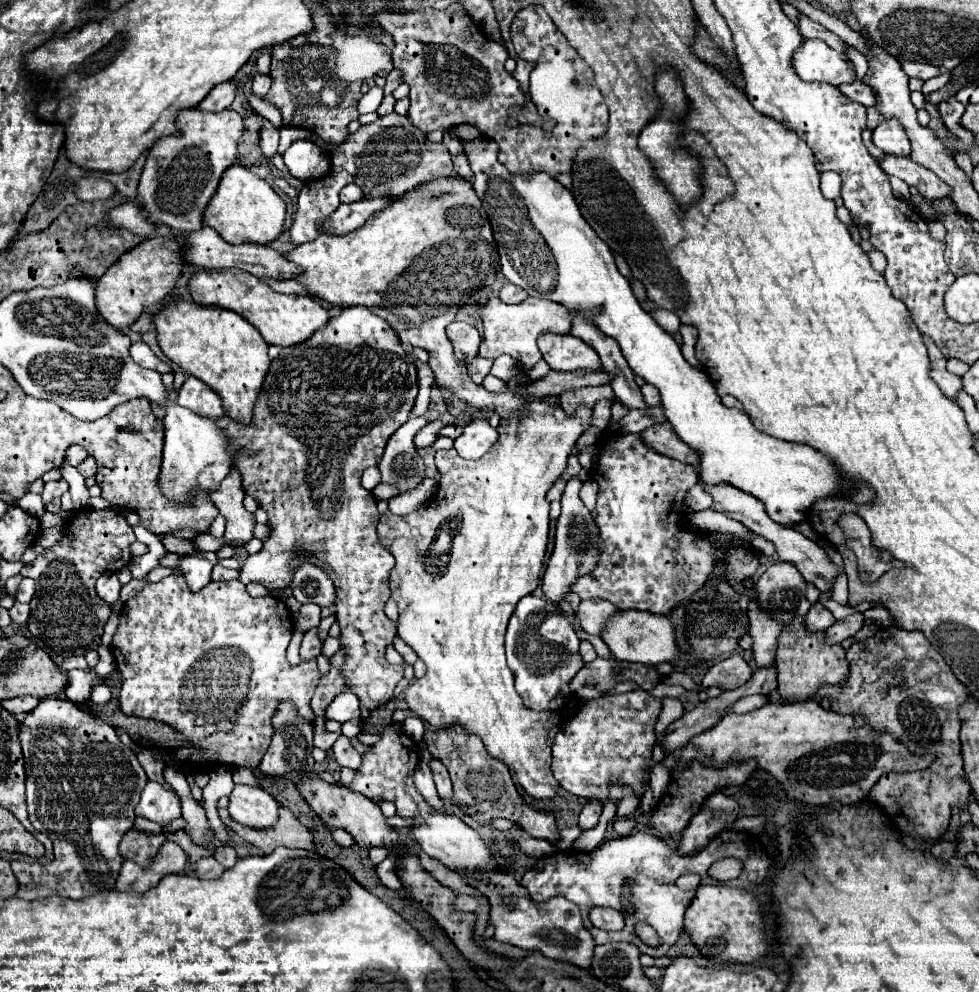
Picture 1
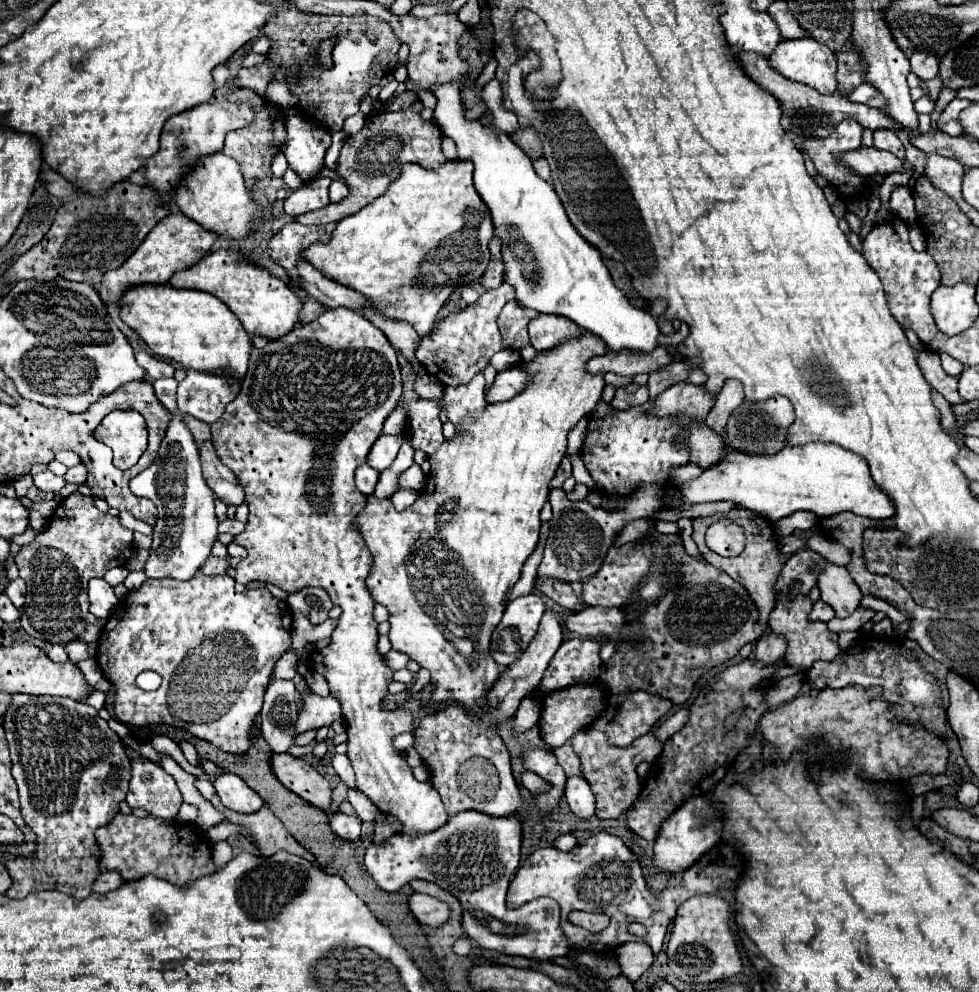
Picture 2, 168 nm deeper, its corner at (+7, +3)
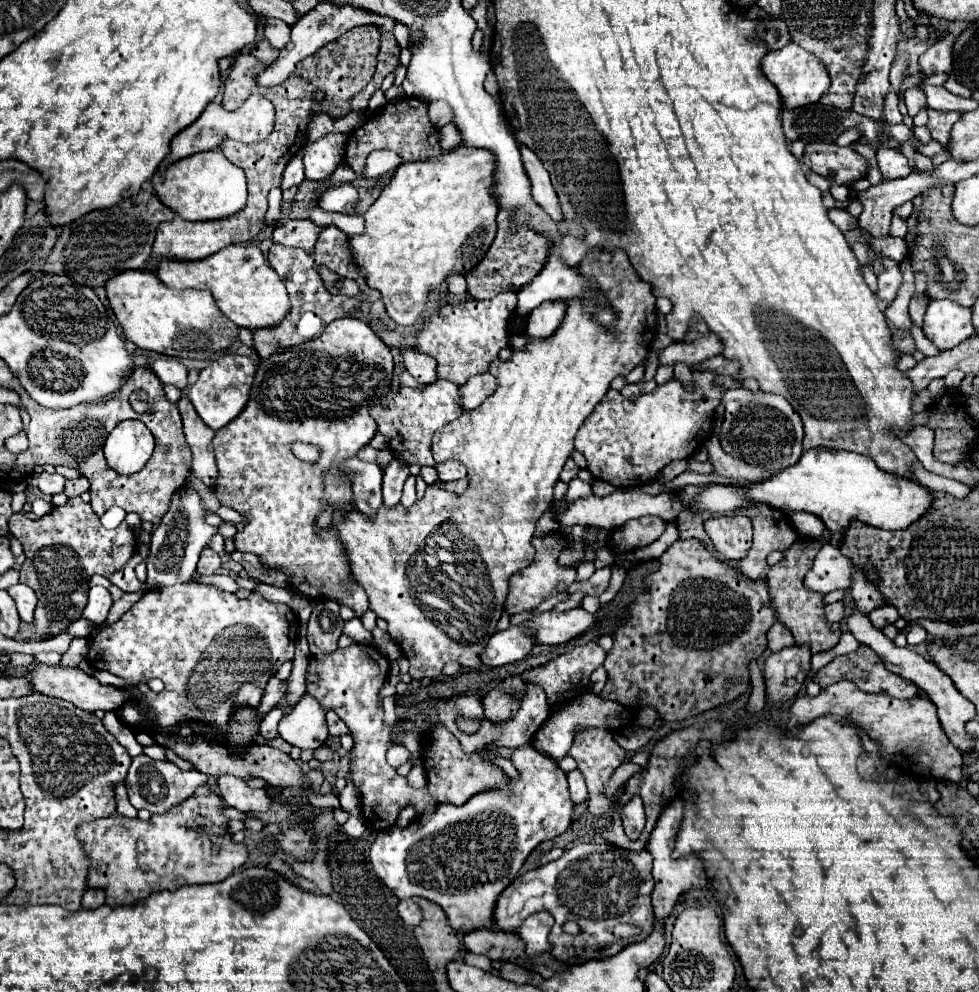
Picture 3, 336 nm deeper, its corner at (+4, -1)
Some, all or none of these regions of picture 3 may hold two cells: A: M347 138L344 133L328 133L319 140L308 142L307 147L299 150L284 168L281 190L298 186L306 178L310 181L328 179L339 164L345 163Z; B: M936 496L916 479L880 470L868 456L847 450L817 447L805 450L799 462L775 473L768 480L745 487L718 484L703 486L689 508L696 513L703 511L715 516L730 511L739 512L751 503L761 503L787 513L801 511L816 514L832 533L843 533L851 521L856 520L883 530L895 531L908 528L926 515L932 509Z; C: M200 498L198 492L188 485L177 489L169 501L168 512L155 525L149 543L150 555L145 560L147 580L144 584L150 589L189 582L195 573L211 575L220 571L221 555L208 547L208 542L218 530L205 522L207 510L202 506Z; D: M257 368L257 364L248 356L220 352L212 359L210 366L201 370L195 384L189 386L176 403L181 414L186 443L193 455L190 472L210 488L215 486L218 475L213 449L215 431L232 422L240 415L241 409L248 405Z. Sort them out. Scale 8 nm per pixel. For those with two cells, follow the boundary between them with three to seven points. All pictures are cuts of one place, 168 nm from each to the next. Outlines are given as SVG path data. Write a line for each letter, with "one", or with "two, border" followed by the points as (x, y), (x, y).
A: two, border (305, 148), (302, 156), (305, 178)
B: one
C: two, border (207, 547), (198, 556), (197, 572)
D: two, border (184, 394), (197, 415), (215, 430)

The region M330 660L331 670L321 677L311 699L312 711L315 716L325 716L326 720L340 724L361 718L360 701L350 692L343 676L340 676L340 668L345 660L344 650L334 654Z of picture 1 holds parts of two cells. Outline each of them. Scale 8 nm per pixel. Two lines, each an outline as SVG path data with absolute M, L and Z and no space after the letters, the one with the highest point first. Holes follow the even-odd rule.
M344 650L334 654L330 660L331 670L328 674L321 677L310 702L315 716L325 716L325 709L334 700L334 697L337 697L343 691L349 691L343 676L340 676L340 668L345 660Z
M350 690L339 693L325 709L326 720L343 724L351 719L361 718L360 701Z

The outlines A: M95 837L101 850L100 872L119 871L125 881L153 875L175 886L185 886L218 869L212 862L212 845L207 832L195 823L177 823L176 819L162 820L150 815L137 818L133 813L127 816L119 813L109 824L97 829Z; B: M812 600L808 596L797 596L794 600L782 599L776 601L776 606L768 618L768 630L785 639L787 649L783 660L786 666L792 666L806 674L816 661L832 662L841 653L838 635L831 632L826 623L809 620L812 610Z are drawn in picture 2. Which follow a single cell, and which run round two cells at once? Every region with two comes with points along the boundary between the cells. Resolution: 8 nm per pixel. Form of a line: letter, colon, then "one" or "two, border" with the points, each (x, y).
A: one
B: one

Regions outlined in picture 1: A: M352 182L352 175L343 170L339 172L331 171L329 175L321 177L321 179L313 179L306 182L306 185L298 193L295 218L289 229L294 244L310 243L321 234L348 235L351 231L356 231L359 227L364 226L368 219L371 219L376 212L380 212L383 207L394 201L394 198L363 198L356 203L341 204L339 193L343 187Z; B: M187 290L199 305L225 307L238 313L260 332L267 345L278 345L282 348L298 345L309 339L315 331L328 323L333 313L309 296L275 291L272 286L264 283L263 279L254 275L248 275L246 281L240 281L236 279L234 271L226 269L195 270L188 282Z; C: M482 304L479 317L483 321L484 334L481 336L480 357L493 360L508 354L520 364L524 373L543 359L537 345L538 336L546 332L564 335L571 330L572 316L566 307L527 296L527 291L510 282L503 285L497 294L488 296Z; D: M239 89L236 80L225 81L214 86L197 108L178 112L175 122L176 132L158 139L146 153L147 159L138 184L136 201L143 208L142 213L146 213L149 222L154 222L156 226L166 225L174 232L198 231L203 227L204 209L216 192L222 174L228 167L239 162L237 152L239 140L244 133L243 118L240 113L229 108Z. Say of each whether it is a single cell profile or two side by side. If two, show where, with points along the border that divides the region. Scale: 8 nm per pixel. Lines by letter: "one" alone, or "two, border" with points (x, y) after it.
A: two, border (340, 203), (318, 227), (321, 233)
B: one
C: two, border (497, 294), (499, 299), (505, 303), (517, 303), (527, 297)
D: two, border (196, 108), (204, 111), (228, 108)

